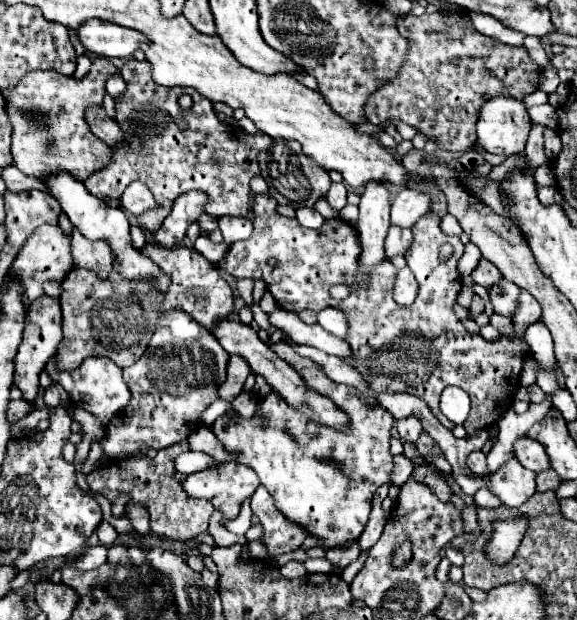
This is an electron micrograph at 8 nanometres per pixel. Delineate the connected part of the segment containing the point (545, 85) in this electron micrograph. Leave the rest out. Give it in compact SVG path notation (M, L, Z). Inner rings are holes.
M544 69L544 71L542 71L542 77L540 77L540 89L550 95L550 93L556 91L558 85L560 85L558 71L556 71L556 69Z

